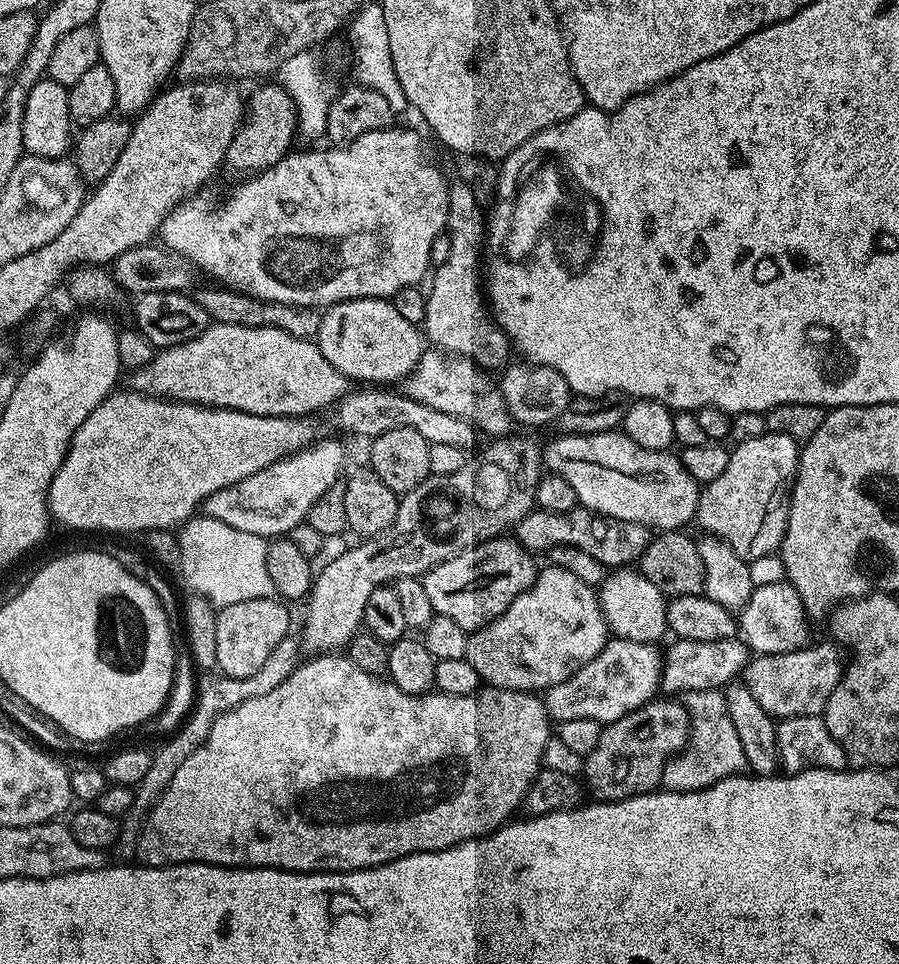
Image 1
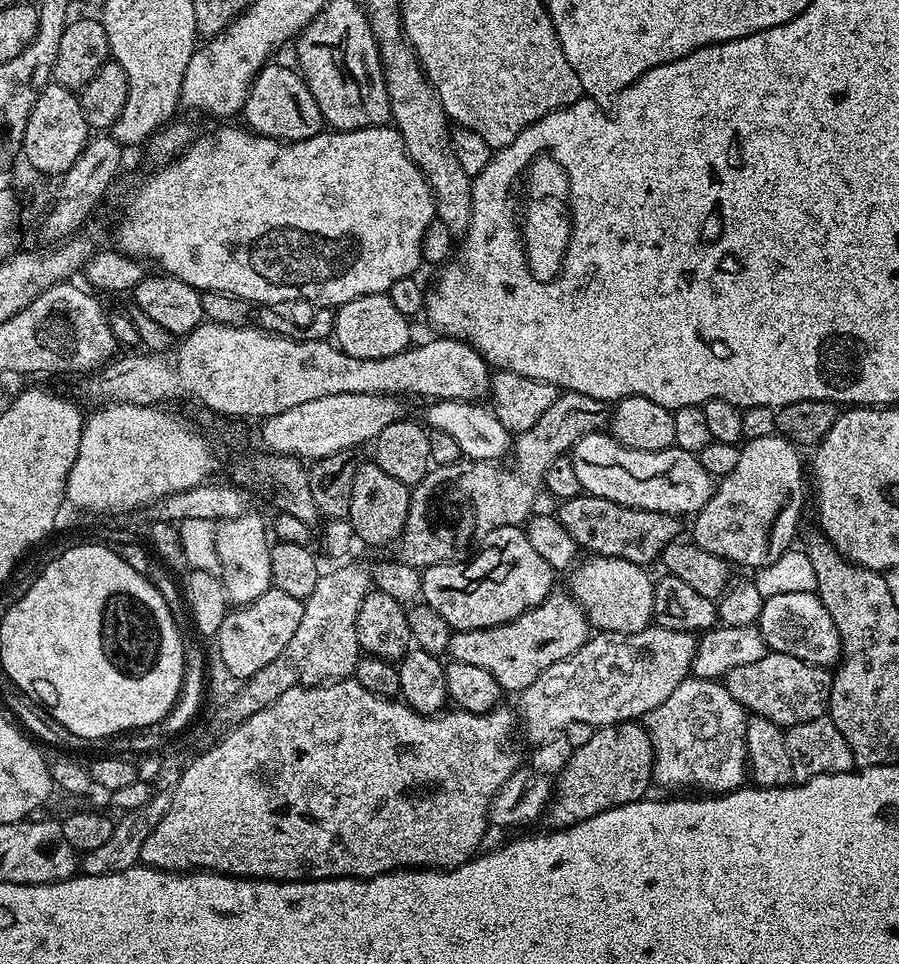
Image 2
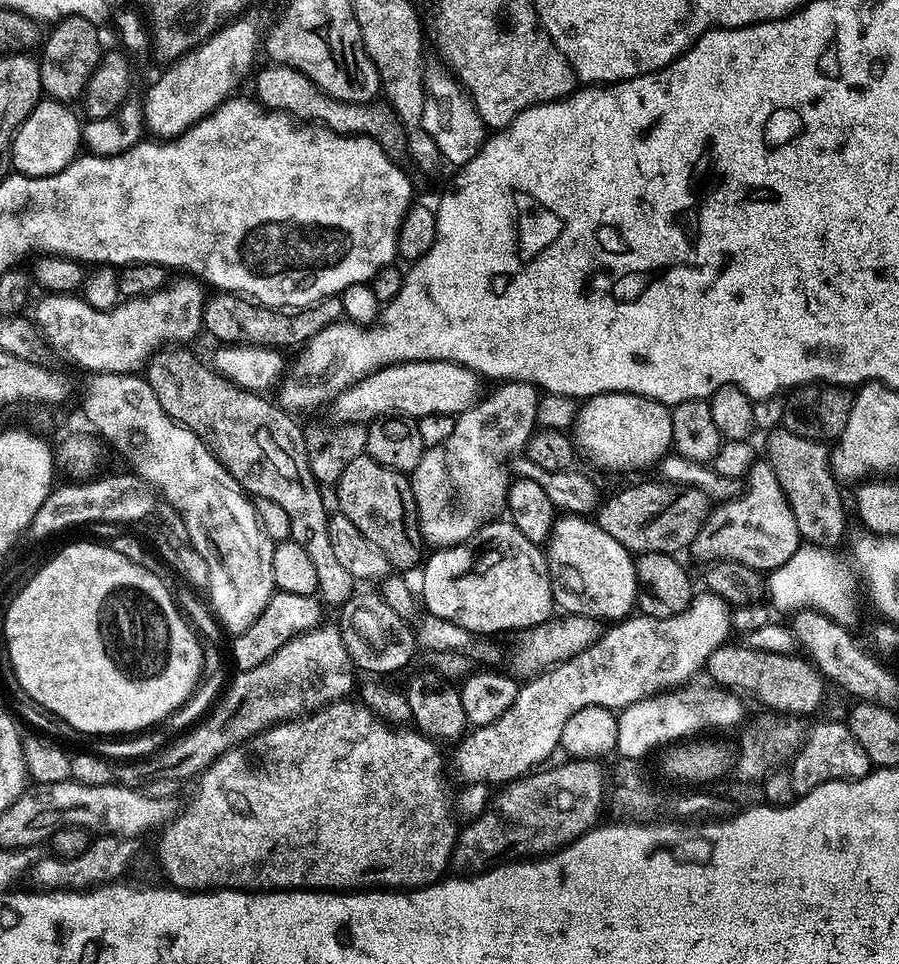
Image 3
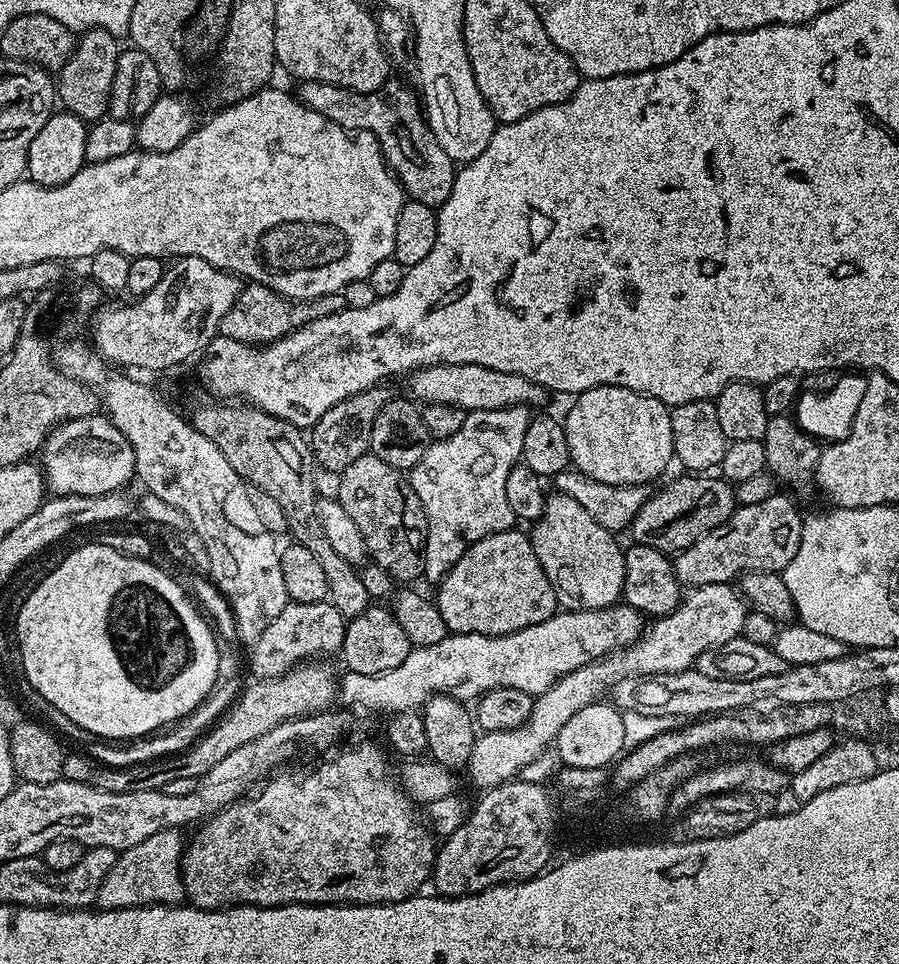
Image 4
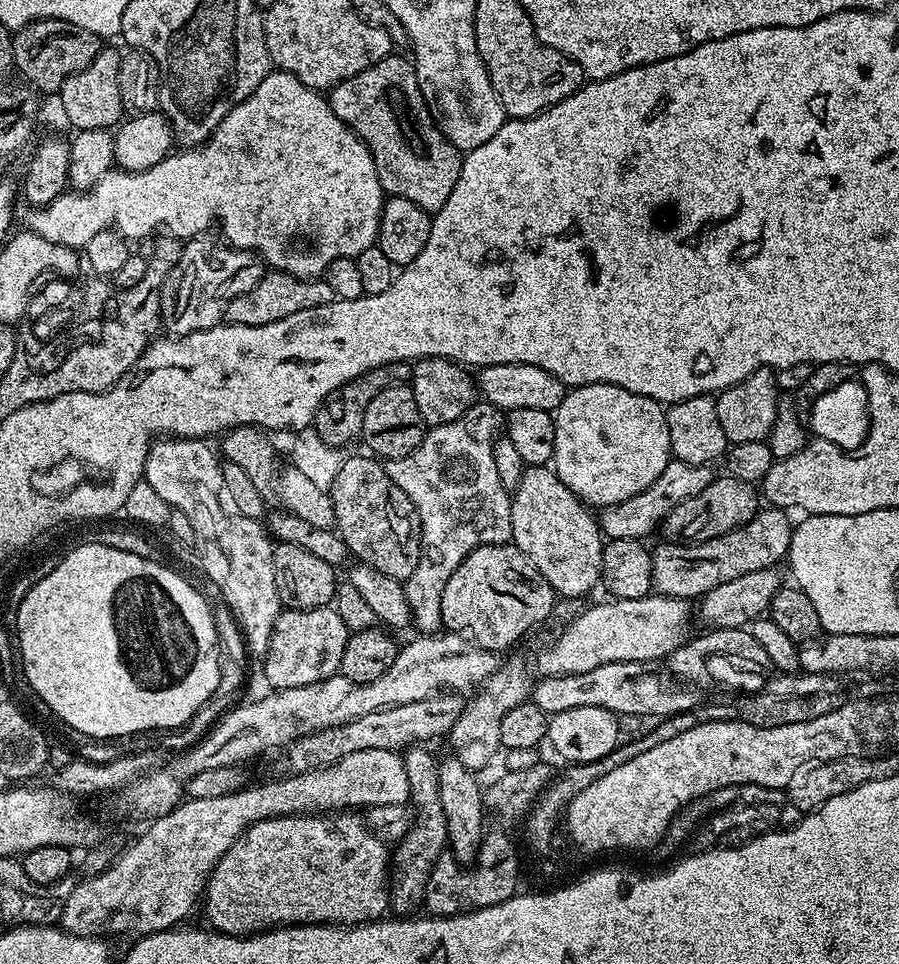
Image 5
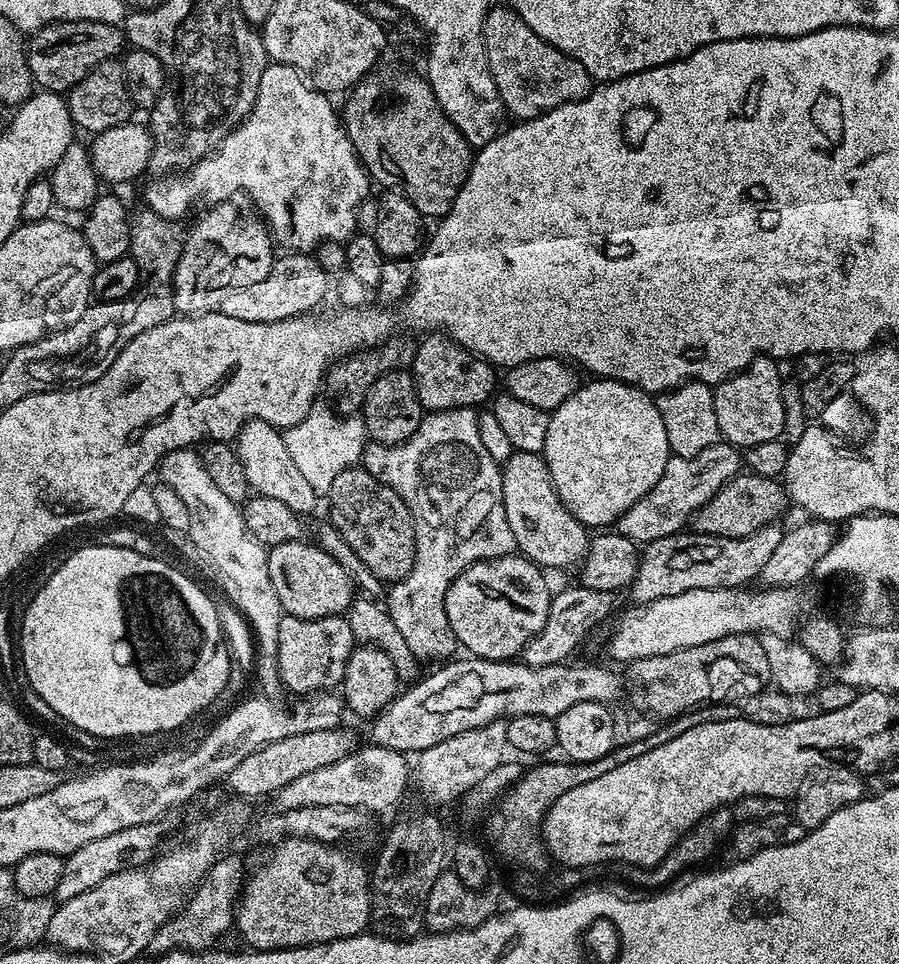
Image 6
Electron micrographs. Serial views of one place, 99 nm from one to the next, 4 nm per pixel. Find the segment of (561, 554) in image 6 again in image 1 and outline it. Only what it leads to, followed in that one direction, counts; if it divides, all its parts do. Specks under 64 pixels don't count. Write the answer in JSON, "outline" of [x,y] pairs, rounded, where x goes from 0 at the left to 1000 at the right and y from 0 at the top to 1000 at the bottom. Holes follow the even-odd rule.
{"outline":[[[685,591],[666,607],[667,632],[682,661],[700,663],[701,666],[730,668],[743,656],[741,633],[743,622],[737,614],[710,591]]]}

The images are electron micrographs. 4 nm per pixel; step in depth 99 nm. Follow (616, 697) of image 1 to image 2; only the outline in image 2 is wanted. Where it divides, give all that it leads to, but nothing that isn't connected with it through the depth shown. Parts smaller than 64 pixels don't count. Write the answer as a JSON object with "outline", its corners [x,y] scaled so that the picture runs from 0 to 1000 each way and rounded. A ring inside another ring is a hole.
{"outline":[[[724,647],[712,656],[665,656],[655,661],[638,678],[632,679],[603,697],[577,721],[576,743],[586,766],[602,773],[621,760],[631,758],[638,749],[652,749],[660,755],[684,754],[701,746],[713,746],[739,729],[753,712],[766,702],[775,661],[769,656],[747,655]]]}

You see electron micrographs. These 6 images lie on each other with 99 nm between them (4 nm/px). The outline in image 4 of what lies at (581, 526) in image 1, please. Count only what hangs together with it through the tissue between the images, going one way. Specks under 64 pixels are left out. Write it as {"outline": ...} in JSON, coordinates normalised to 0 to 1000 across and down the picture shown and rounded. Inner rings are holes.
{"outline":[[[756,492],[735,510],[726,509],[719,525],[710,529],[701,545],[702,559],[709,564],[731,568],[740,575],[758,573],[766,568],[773,560],[784,556],[790,550],[803,546],[821,526],[819,506],[804,496],[792,492]]]}

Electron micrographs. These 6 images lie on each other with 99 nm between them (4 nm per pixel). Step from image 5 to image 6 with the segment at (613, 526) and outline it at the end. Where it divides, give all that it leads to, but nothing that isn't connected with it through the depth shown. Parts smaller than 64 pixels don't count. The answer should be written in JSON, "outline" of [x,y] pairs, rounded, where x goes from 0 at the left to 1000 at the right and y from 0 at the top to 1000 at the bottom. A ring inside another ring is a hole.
{"outline":[[[802,459],[781,467],[781,471],[759,475],[744,472],[741,488],[736,488],[736,496],[727,500],[727,504],[696,533],[685,538],[684,551],[701,558],[709,566],[722,564],[725,560],[753,555],[756,548],[766,543],[772,532],[781,527],[799,508],[805,506],[805,501],[815,498],[824,489],[825,473],[815,462]]]}

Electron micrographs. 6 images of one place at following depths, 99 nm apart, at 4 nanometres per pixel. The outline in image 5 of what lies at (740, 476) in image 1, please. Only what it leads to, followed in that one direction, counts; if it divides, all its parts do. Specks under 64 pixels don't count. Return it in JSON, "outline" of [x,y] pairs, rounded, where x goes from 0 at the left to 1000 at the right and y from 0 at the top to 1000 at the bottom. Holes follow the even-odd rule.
{"outline":[[[858,525],[851,526],[849,529],[841,532],[841,535],[834,541],[830,541],[823,548],[818,548],[815,552],[809,552],[808,554],[803,554],[799,558],[790,558],[789,560],[780,560],[772,564],[753,564],[751,562],[734,562],[734,565],[731,568],[727,568],[725,573],[725,609],[729,611],[731,615],[735,618],[750,618],[753,622],[764,622],[769,623],[773,620],[783,619],[788,613],[794,612],[796,608],[801,608],[804,605],[810,605],[816,602],[816,600],[822,600],[828,595],[838,594],[841,591],[850,591],[852,589],[863,589],[864,586],[875,578],[877,576],[877,567],[879,566],[879,562],[881,561],[881,549],[883,547],[882,540],[877,540],[878,532],[873,530],[871,527],[861,527]]]}

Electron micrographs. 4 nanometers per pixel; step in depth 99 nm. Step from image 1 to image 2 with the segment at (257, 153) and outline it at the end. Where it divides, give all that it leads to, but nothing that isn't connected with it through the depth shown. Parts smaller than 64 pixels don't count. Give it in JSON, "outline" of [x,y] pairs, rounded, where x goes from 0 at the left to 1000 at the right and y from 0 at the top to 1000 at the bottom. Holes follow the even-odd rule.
{"outline":[[[299,64],[280,82],[276,101],[269,113],[270,128],[286,141],[301,145],[339,145],[362,136],[363,130],[345,98],[343,87],[328,70],[319,71],[316,66]]]}

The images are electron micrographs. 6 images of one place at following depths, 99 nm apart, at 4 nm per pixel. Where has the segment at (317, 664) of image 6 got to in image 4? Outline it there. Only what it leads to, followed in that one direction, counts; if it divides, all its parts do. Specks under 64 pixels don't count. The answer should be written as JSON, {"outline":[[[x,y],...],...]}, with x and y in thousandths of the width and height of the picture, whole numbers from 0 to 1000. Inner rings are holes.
{"outline":[[[355,622],[354,624],[336,624],[335,627],[320,626],[309,641],[305,641],[305,645],[300,645],[300,649],[296,649],[296,654],[291,654],[291,658],[287,658],[287,662],[278,669],[277,678],[274,680],[274,693],[281,697],[285,705],[304,705],[314,699],[318,699],[330,689],[350,686],[353,683],[369,683],[365,680],[374,680],[378,675],[380,666],[383,665],[383,652],[385,650],[385,641],[372,628],[365,622]]]}

